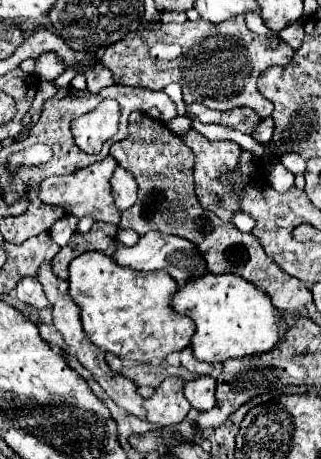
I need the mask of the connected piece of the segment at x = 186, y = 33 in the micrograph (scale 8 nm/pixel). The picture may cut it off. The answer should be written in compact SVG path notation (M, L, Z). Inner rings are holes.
M234 16L232 20L220 24L208 24L206 20L184 24L164 24L146 22L136 32L128 34L124 40L108 46L104 50L104 64L112 70L116 84L142 86L150 90L164 90L166 84L178 82L184 90L184 102L200 102L208 108L228 112L232 108L252 108L260 118L272 114L272 102L266 100L258 88L256 80L266 66L286 66L294 56L294 50L282 42L279 36L261 36L248 30L244 16ZM154 42L180 44L184 56L172 62L158 62L148 56Z

